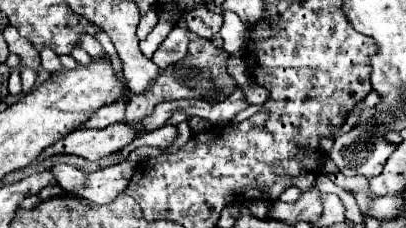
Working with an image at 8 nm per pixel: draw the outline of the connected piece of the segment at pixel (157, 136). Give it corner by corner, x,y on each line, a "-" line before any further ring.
163,125
161,129
155,129
155,131
139,137
139,139
135,139
129,147
131,147
131,151
137,149
137,147
141,147
141,145
151,145
151,147
167,149
167,147
171,147
175,143
175,139
177,139
177,127

